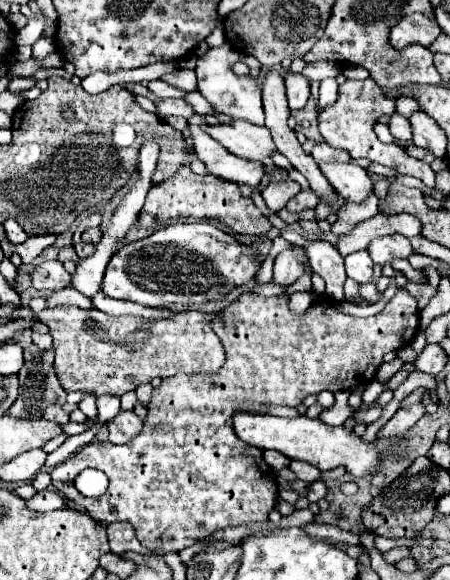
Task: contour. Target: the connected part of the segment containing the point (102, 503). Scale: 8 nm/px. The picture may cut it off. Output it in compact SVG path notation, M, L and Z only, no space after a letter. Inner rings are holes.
M253 290L245 292L211 322L211 328L215 328L215 334L221 338L227 354L225 364L215 376L175 374L171 378L163 378L161 386L153 390L147 406L149 414L135 440L121 446L111 442L91 442L83 446L63 464L55 466L51 472L51 484L67 500L87 510L95 520L131 522L137 532L137 540L143 546L153 548L155 540L163 538L165 552L179 552L227 526L265 522L277 502L277 474L263 462L263 452L259 452L259 448L243 444L243 440L239 440L231 430L231 416L237 410L235 400L295 408L305 396L321 390L339 392L367 386L375 378L383 356L407 346L415 338L415 330L419 328L417 318L417 300L407 290L397 290L377 316L366 318L337 312L337 300L333 298L321 298L321 302L315 300L303 316L297 316L291 312L289 298L285 296L267 298L255 294ZM85 468L95 468L107 474L109 488L103 496L87 498L75 488L75 476Z

